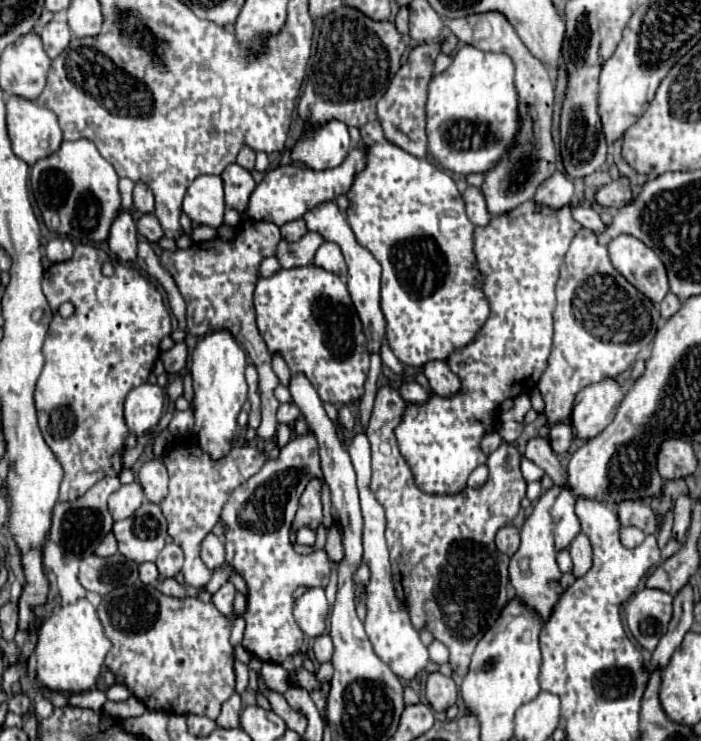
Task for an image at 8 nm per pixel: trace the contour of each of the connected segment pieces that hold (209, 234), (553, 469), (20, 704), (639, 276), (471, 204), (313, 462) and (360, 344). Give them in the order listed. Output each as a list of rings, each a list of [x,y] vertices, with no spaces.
[[[196,226],[192,230],[192,240],[194,242],[206,242],[206,240],[214,240],[216,236],[216,230],[210,228],[210,226]]]
[[[536,436],[532,440],[528,440],[526,444],[526,452],[524,452],[534,464],[538,464],[552,480],[554,484],[564,484],[566,480],[566,472],[562,470],[556,454],[550,448],[550,442],[542,436]]]
[[[24,692],[14,694],[14,696],[8,700],[8,708],[10,708],[10,712],[16,712],[16,714],[24,716],[24,714],[30,710],[30,698],[28,698]]]
[[[618,236],[608,246],[612,266],[654,304],[668,294],[668,278],[662,260],[634,236]]]
[[[470,186],[464,192],[464,202],[466,202],[466,212],[468,212],[468,218],[472,220],[472,224],[488,226],[492,222],[492,214],[488,212],[486,200],[484,200],[484,196],[482,196],[482,192],[478,188]]]
[[[312,430],[306,434],[294,436],[284,448],[280,448],[278,458],[270,458],[264,468],[240,484],[228,498],[226,506],[222,508],[220,520],[224,526],[224,538],[226,538],[226,564],[232,566],[236,574],[240,574],[246,582],[248,588],[248,604],[246,610],[242,612],[242,618],[246,622],[242,646],[262,662],[284,662],[286,656],[296,654],[304,646],[304,632],[296,624],[292,616],[292,606],[294,606],[294,590],[300,586],[328,586],[330,580],[330,564],[326,558],[324,550],[316,550],[310,554],[298,554],[290,542],[290,522],[294,518],[294,512],[298,508],[298,498],[302,496],[306,484],[310,480],[320,480],[326,484],[322,478],[322,468],[320,468],[320,454],[318,454],[318,440]]]
[[[310,264],[304,268],[278,270],[270,278],[258,278],[256,292],[254,292],[254,308],[256,308],[256,324],[260,336],[268,346],[268,352],[280,354],[286,360],[292,376],[304,374],[320,394],[322,402],[350,404],[362,398],[364,382],[370,366],[370,354],[366,350],[362,322],[356,314],[356,308],[352,310],[348,288],[336,274]]]

